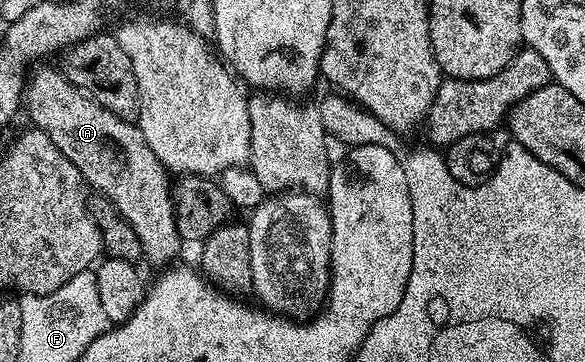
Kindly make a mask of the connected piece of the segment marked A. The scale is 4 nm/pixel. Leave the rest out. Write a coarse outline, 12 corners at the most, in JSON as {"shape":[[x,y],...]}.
{"shape":[[57,67],[22,106],[159,268],[182,239],[169,171],[136,122]]}

